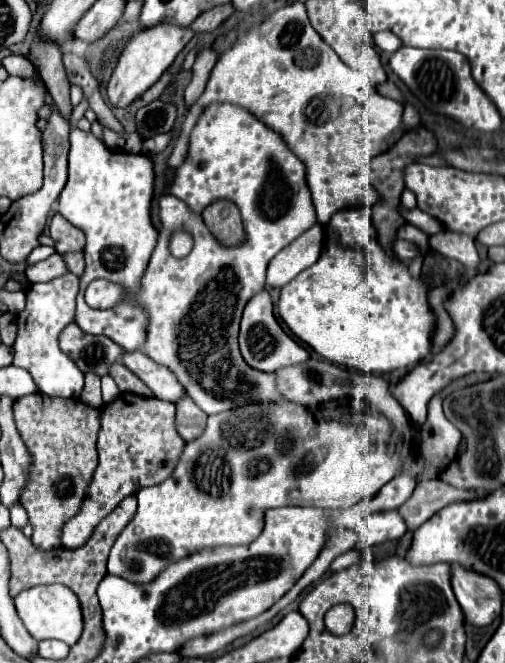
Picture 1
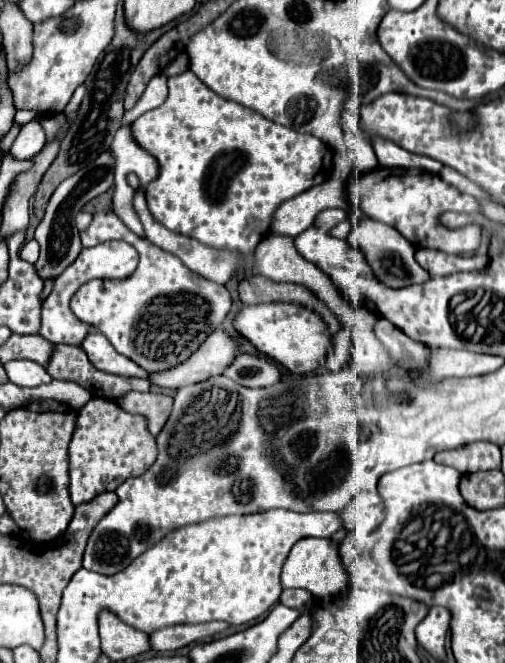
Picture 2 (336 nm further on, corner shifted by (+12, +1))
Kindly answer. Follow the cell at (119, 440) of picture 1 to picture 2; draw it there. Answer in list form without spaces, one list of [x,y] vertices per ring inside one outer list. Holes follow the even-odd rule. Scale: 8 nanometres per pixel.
[[[92,398],[76,420],[76,430],[70,442],[70,496],[78,506],[108,490],[116,490],[118,484],[132,476],[142,476],[156,460],[158,448],[152,434],[148,434],[144,418],[124,412],[116,402],[108,398]]]

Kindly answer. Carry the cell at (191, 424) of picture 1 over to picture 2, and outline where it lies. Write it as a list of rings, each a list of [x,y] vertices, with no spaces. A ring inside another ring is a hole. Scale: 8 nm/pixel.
[[[132,392],[132,394],[126,394],[118,404],[130,414],[144,416],[148,420],[148,430],[152,436],[158,436],[158,432],[162,430],[164,422],[172,412],[172,398],[166,394]]]

